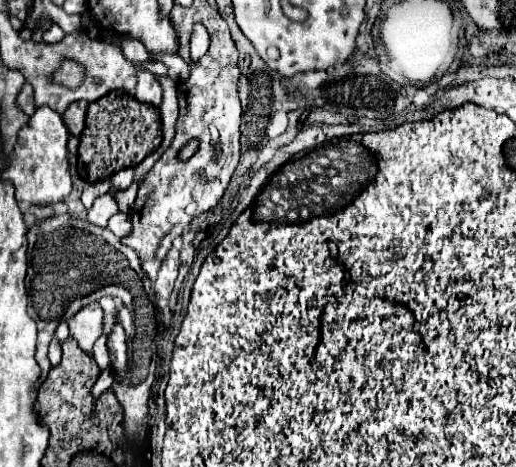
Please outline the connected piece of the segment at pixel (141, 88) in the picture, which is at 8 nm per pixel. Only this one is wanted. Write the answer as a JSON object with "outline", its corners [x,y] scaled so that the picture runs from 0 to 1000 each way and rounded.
{"outline":[[[266,139],[266,191],[262,208],[277,221],[293,221],[308,229],[312,221],[312,178],[304,173],[304,161],[293,152],[281,152]]]}

